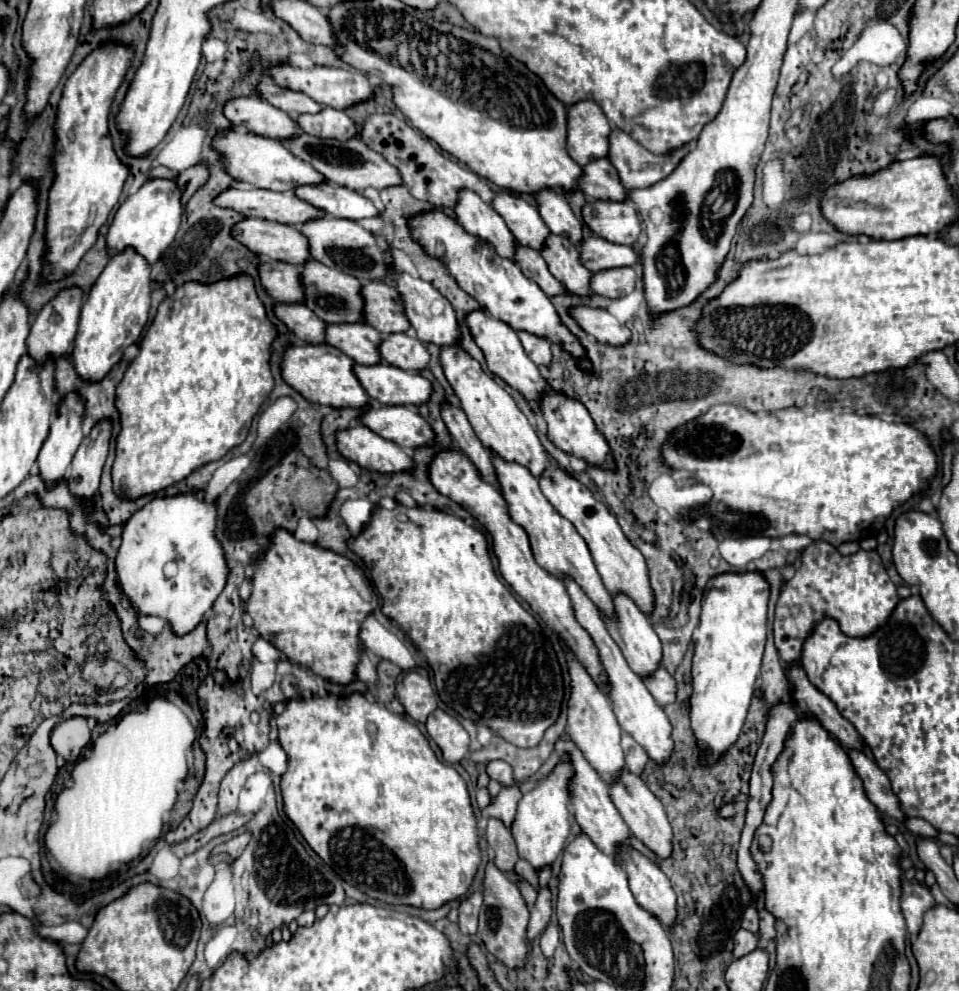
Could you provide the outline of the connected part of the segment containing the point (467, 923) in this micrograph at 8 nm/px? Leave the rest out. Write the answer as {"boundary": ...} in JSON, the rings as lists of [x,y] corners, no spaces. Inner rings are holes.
{"boundary":[[[475,891],[471,897],[461,901],[459,907],[459,929],[465,935],[475,935],[477,933],[477,915],[483,905],[483,895],[481,891]]]}

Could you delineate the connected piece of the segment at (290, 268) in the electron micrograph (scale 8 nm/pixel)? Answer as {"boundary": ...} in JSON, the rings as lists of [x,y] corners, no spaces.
{"boundary":[[[263,259],[259,267],[261,283],[277,303],[303,303],[303,283],[299,281],[299,273],[301,273],[299,267],[271,259]]]}

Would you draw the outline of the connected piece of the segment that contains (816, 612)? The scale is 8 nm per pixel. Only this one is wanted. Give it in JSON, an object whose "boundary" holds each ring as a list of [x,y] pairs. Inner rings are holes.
{"boundary":[[[815,541],[803,551],[795,577],[781,589],[775,607],[775,647],[787,667],[801,663],[803,643],[823,617],[835,619],[847,637],[867,637],[867,633],[875,633],[887,621],[897,603],[897,587],[889,579],[877,551],[861,549],[845,557],[833,545]],[[793,605],[799,605],[799,615],[791,615]]]}

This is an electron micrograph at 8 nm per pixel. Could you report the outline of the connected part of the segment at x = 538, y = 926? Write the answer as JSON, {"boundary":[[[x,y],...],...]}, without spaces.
{"boundary":[[[543,887],[539,891],[535,907],[531,909],[531,921],[529,921],[529,927],[527,927],[529,939],[539,935],[547,927],[549,917],[551,917],[551,891],[549,891],[549,887]]]}

